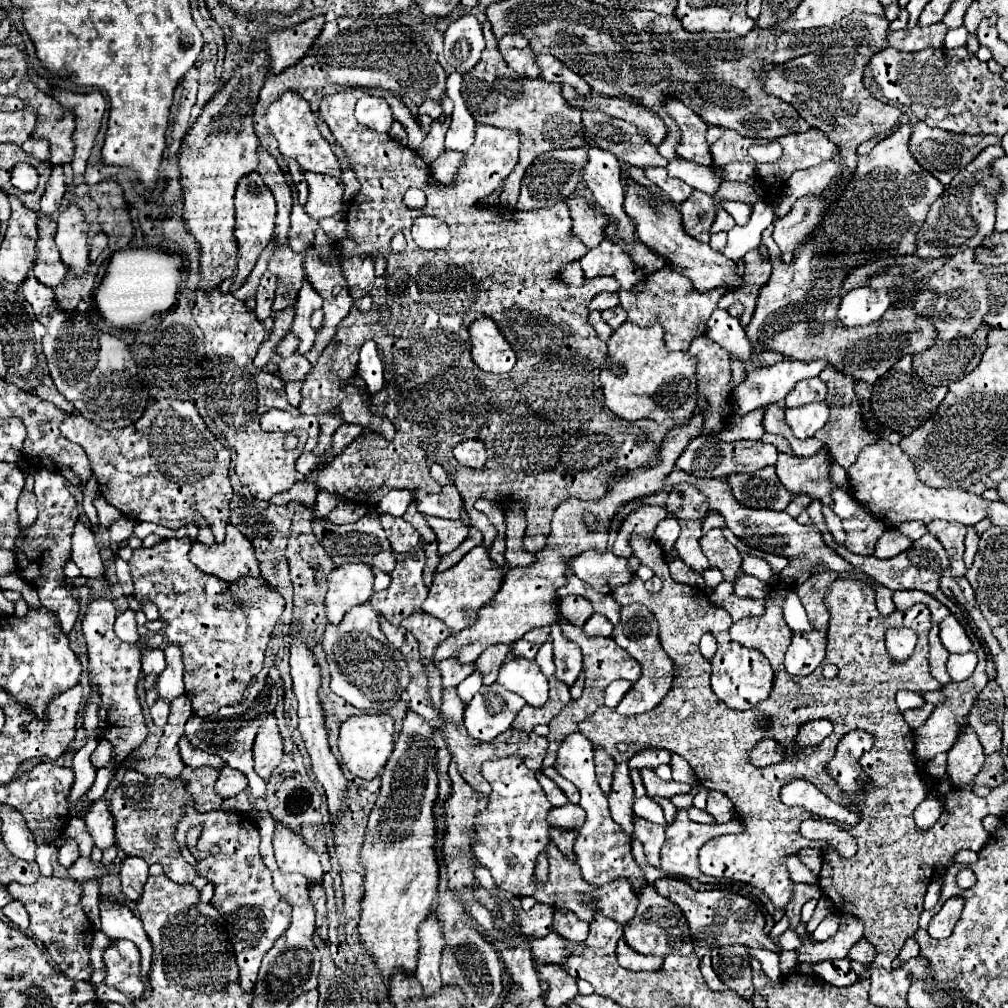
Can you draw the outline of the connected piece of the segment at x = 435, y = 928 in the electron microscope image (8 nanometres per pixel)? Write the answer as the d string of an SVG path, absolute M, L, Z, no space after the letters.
M434 908L426 916L426 920L418 926L418 938L420 938L420 958L418 958L418 968L414 976L422 984L424 994L432 996L442 986L438 968L440 968L440 956L444 948L442 926Z

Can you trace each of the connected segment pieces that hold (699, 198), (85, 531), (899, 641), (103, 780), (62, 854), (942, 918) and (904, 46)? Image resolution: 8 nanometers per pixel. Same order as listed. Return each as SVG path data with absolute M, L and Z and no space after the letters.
M694 190L692 196L680 204L680 214L684 228L692 238L700 242L706 242L706 238L710 238L710 226L716 216L716 206L712 198Z
M76 522L72 534L72 560L82 570L82 576L90 576L90 578L104 576L104 562L100 558L100 550L96 546L94 534L82 522Z
M910 628L888 630L886 632L886 648L894 660L906 660L912 656L916 646L916 634Z
M106 766L106 768L98 770L98 776L96 776L96 782L94 782L94 784L92 784L92 788L88 790L86 798L88 798L88 800L100 800L100 798L104 796L106 788L108 788L108 782L110 782L110 768Z
M66 838L64 846L58 850L58 860L60 860L60 864L68 868L68 866L72 866L72 864L78 860L78 856L80 856L80 850L78 850L76 840Z
M954 896L950 900L944 902L942 910L932 918L930 926L928 926L928 934L932 938L948 938L956 926L956 922L960 920L960 914L962 914L962 908L964 908L964 898L962 896Z
M932 24L932 26L914 26L912 30L898 30L888 34L888 44L896 50L916 52L924 50L928 46L940 48L944 46L946 26L944 24Z

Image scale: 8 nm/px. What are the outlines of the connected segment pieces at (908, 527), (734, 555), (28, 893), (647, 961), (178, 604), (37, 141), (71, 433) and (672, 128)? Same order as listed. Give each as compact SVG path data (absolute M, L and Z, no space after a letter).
M906 522L906 524L898 526L896 530L902 532L902 534L906 534L910 540L918 540L926 532L926 526L922 522Z
M712 528L710 532L706 532L700 540L700 546L702 546L702 552L704 556L708 558L710 566L718 568L724 578L732 578L738 568L740 568L740 562L742 562L742 556L740 552L722 536L722 530L720 528Z
M40 876L32 886L6 886L6 890L20 900L30 914L30 932L36 940L44 944L54 966L70 980L90 980L92 962L90 962L90 946L94 940L94 928L90 930L88 918L80 906L82 898L82 882L74 882L72 878L44 878Z
M624 940L618 942L616 956L618 956L618 962L620 962L624 968L634 970L634 972L640 972L640 970L658 970L658 968L662 968L662 964L664 964L664 958L636 954Z
M172 538L172 540L160 542L160 544L156 544L156 546L152 546L152 548L138 548L138 550L134 550L132 560L130 560L130 570L132 570L132 578L134 578L136 598L138 598L138 600L150 600L150 602L154 602L154 604L158 606L160 618L166 622L166 636L168 636L168 642L170 642L170 644L180 644L180 648L182 648L182 652L184 652L184 656L182 656L182 658L184 658L184 666L186 666L184 682L186 682L186 688L188 688L188 698L192 700L192 710L194 710L196 716L206 718L206 716L214 714L216 710L220 710L222 706L234 706L234 704L238 704L238 702L242 700L242 694L244 694L246 686L250 684L252 676L256 676L256 674L262 670L262 666L264 666L264 650L266 650L268 640L270 640L270 634L272 634L272 630L274 630L274 626L276 626L276 622L278 622L278 618L280 618L280 614L282 614L282 610L284 610L284 598L280 596L278 588L270 586L268 582L236 582L236 586L232 586L232 584L228 584L228 582L224 582L224 580L220 580L220 578L212 578L210 574L200 572L200 570L188 560L190 544L188 544L186 550L180 550L180 546L178 546L178 552L176 552L176 542L178 542L178 540Z
M28 138L24 144L22 144L22 150L38 160L50 160L50 142L46 142L44 138Z
M156 400L156 402L152 402L152 404L146 408L146 412L144 412L144 416L140 418L140 422L134 422L132 426L126 426L126 428L120 428L120 430L104 430L104 428L96 426L94 422L88 422L82 414L72 414L72 416L68 416L68 418L62 422L60 430L62 430L64 438L68 438L68 440L74 442L74 444L80 444L80 446L86 450L86 454L88 454L88 458L90 458L90 464L92 464L92 470L94 470L94 476L96 476L96 480L98 480L100 494L106 498L106 502L108 502L110 506L114 506L116 510L120 510L126 518L130 518L130 520L134 520L134 522L154 522L154 524L160 524L160 526L178 530L178 528L188 526L188 524L200 526L198 520L196 520L196 514L202 514L202 518L206 520L208 528L210 528L216 536L220 536L218 542L224 540L224 528L230 524L230 500L232 500L232 486L230 486L230 478L228 478L230 450L228 450L226 446L222 446L220 440L210 432L210 428L204 424L204 420L202 420L202 416L200 416L200 412L198 412L198 408L196 408L196 404L194 404L192 400L186 400L186 402L182 402L182 400Z
M664 114L664 122L668 126L668 138L658 146L658 152L666 158L666 160L674 160L678 154L676 154L676 146L678 146L678 140L680 140L680 132L678 132L678 124L668 118L668 114Z

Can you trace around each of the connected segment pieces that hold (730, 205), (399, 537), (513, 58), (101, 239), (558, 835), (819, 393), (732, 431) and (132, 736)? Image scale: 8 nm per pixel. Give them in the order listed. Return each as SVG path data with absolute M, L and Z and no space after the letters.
M724 202L722 204L722 208L726 210L726 212L730 212L730 216L736 220L736 224L740 224L740 226L744 226L748 220L750 220L750 214L752 214L752 208L750 206L744 206L742 202Z
M382 514L380 521L384 530L388 532L388 540L390 540L394 552L408 552L420 542L418 531L402 517Z
M506 34L500 40L500 52L508 66L512 66L518 74L528 74L530 78L538 78L540 66L536 64L536 54L530 48L530 42L522 34Z
M96 234L96 236L92 238L92 242L90 242L90 254L88 254L92 262L100 256L100 252L106 248L106 244L108 244L106 234Z
M550 828L550 834L552 834L552 842L560 848L560 852L570 858L572 862L576 862L576 856L574 856L574 838L576 838L576 832L560 832L556 828Z
M808 378L796 384L796 388L786 396L784 404L788 408L796 408L810 402L822 402L822 400L826 400L826 384L820 378Z
M758 408L742 418L732 420L724 432L720 432L720 438L724 442L736 442L736 440L760 440L764 436L764 426L762 426L762 412L764 408Z
M100 598L88 606L88 612L82 620L82 628L88 646L90 686L100 696L98 740L108 740L112 744L112 756L114 756L112 762L122 764L140 744L146 742L148 728L146 728L146 718L136 688L140 680L140 650L132 644L122 642L114 634L114 622L116 622L114 602Z

